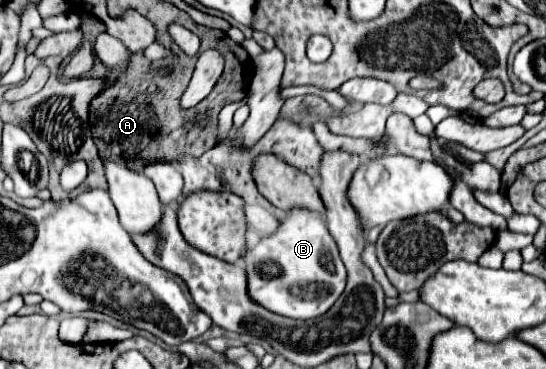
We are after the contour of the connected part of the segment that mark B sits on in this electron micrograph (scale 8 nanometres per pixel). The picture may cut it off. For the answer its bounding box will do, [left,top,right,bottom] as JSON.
[245,209,347,319]

